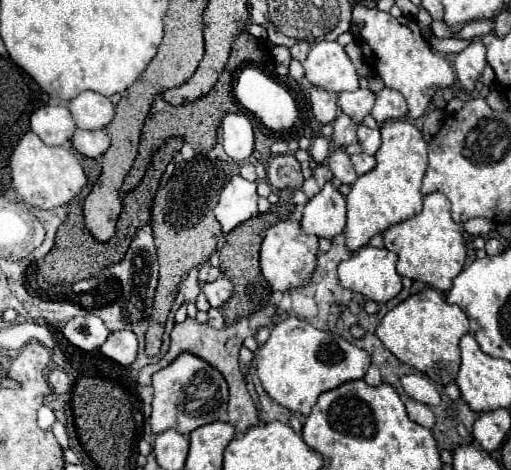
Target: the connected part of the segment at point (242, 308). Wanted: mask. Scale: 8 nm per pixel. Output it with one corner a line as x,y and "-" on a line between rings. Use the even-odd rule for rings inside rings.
283,189
277,205
271,205
271,209
267,213
251,217
249,221
241,223
237,229
233,229
227,235
227,241
225,241
225,245
219,251
219,261
221,261
219,267
221,267
223,275
233,283
235,289
233,289
231,299
225,305
219,307
221,315
225,319
225,325
233,325
233,323
237,323
243,317
253,315
257,309
261,309
261,307
265,307
269,303
271,289
269,289
269,283
265,281
265,277
263,277
263,273
259,269
259,247
261,247
261,241
265,237
265,231
271,225
287,219
293,213
295,203
293,203
293,195
291,193
293,193
291,189

